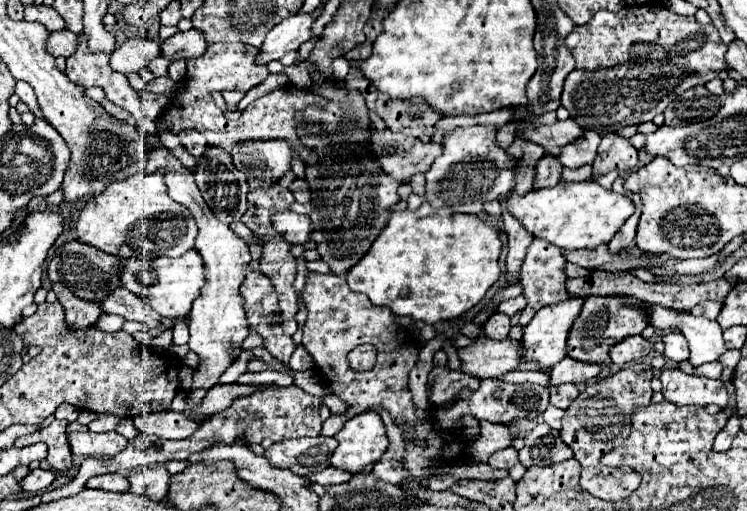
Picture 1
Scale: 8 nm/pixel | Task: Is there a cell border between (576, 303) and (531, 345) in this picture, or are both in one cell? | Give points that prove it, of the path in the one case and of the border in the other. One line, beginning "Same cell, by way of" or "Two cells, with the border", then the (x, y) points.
Same cell, by way of (547, 337), (533, 339)

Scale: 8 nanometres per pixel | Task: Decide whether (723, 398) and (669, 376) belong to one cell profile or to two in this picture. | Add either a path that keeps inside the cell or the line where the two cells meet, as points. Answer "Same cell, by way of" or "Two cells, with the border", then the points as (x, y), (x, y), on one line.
Same cell, by way of (681, 383)

